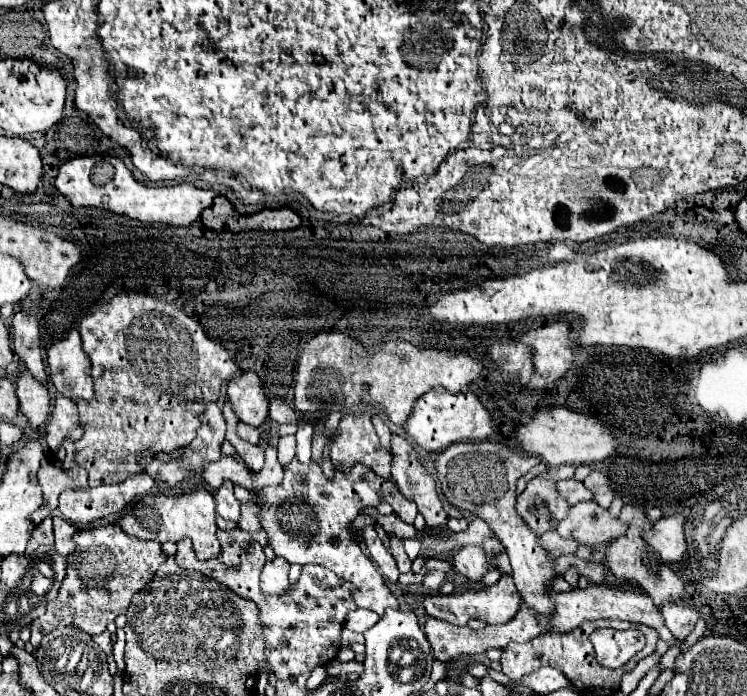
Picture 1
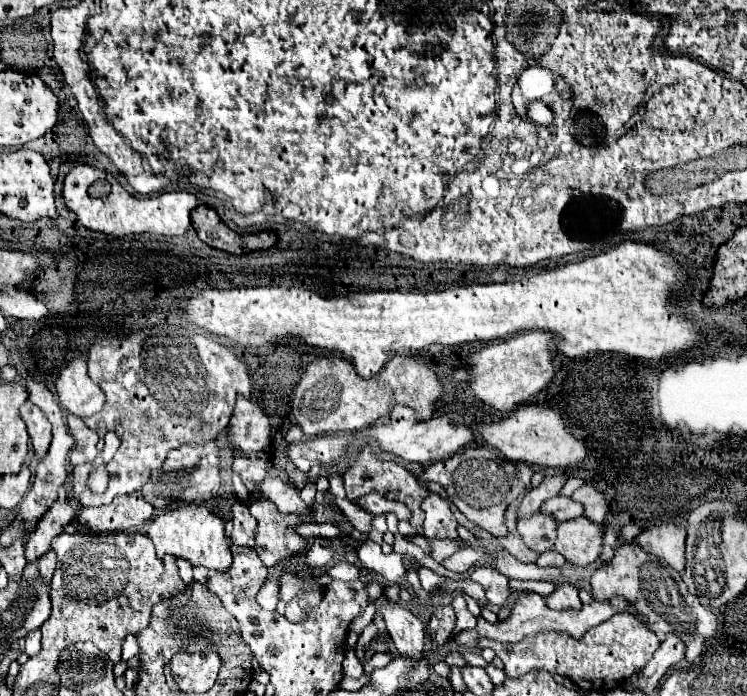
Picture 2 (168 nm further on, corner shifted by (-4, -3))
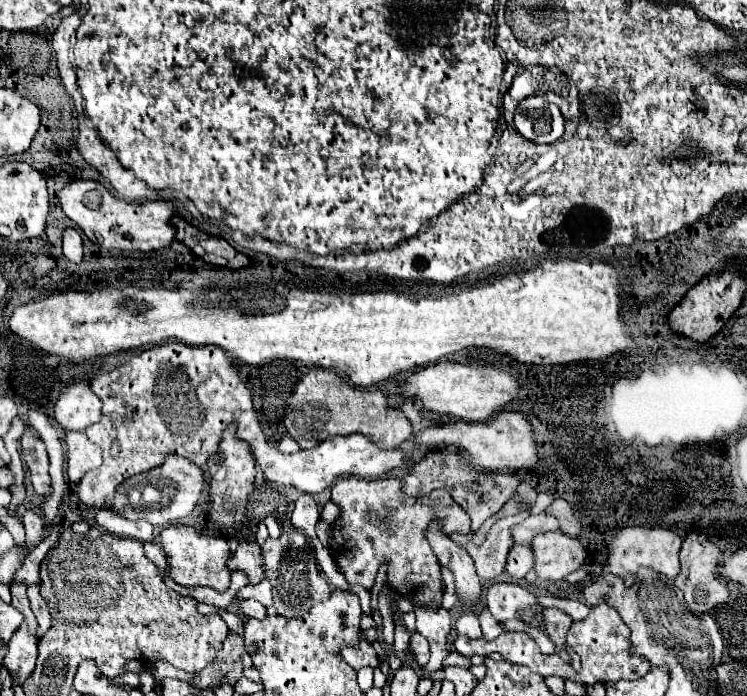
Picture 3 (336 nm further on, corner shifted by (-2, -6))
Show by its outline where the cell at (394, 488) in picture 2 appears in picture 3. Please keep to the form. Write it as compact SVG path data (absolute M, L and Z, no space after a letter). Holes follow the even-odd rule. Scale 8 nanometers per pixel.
M344 477L332 487L332 503L340 507L340 519L332 525L330 553L338 565L338 571L350 585L362 585L372 589L380 565L388 565L386 585L398 595L406 597L418 607L440 609L444 585L440 577L440 565L426 539L426 527L430 521L438 521L442 533L472 533L468 513L444 491L438 489L430 499L412 499L402 493L398 479L360 479ZM370 511L378 515L386 529L370 525Z

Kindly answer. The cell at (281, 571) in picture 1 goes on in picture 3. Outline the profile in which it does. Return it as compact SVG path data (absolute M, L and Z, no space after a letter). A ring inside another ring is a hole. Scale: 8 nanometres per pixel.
M246 599L240 603L240 615L242 615L242 619L254 617L254 619L262 621L262 619L266 619L266 607L256 599Z

